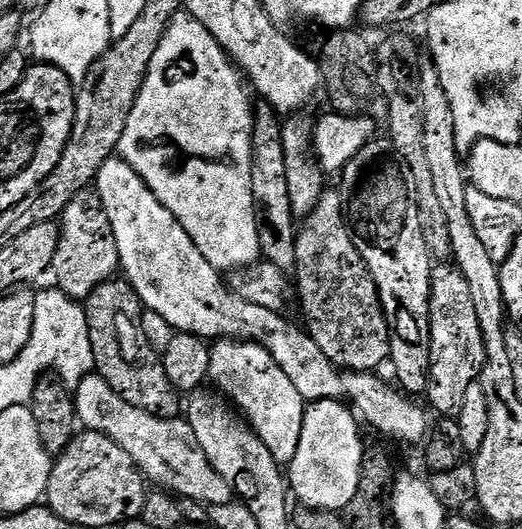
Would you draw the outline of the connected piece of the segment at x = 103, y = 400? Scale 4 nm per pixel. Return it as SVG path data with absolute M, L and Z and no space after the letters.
M97 374L84 378L78 388L74 389L73 395L79 424L88 432L105 434L105 438L117 442L117 446L121 446L121 450L125 450L125 454L129 454L129 458L133 458L135 465L143 471L144 477L152 485L170 490L182 499L195 500L199 504L208 506L221 506L229 503L233 498L232 481L228 477L222 476L212 466L208 449L203 448L201 442L197 442L197 434L193 434L193 426L187 423L186 419L161 418L149 414L145 410L137 410L137 406L129 406L129 402L125 402L125 398L121 398L121 394L117 394L113 390L113 386L109 386L109 382L105 382L105 378L101 378Z

